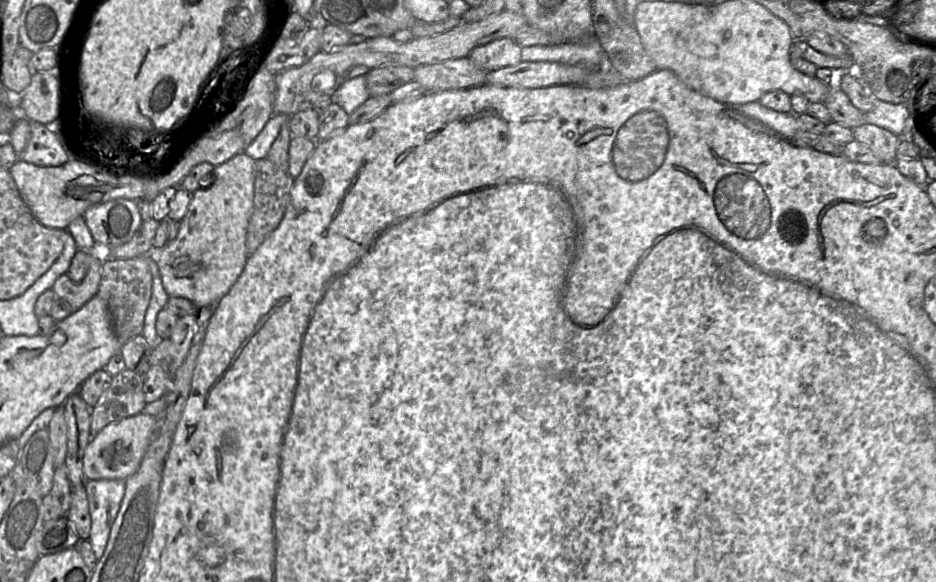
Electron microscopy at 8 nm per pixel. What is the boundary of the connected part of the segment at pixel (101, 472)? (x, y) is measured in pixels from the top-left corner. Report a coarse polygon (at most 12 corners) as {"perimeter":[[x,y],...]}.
{"perimeter":[[141,412],[92,435],[86,480],[134,475],[157,434]]}

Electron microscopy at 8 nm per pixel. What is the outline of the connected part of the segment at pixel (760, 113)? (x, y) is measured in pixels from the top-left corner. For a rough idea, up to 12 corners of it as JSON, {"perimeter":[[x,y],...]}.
{"perimeter":[[758,101],[732,105],[785,138],[799,131],[796,116]]}

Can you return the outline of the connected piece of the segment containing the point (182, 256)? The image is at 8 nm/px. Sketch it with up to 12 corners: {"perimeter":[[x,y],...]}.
{"perimeter":[[255,160],[215,166],[147,254],[168,295],[214,307],[248,260]]}

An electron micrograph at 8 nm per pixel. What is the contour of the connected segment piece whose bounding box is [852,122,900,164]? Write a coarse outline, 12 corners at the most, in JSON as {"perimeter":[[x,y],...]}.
{"perimeter":[[867,122],[852,129],[882,163],[894,164],[899,136]]}

